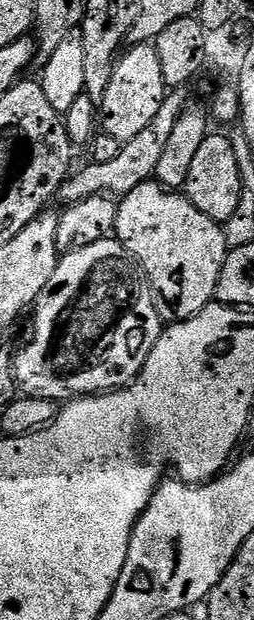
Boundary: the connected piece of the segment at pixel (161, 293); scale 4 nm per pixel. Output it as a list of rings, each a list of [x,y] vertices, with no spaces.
[[[155,179],[144,181],[117,201],[115,237],[149,280],[162,322],[186,321],[214,304],[215,287],[229,244],[224,228],[203,215],[184,192],[164,189]]]

